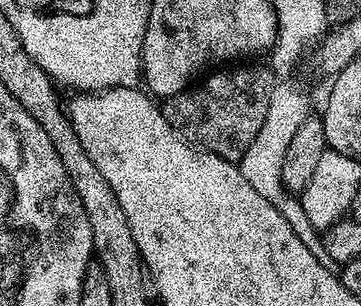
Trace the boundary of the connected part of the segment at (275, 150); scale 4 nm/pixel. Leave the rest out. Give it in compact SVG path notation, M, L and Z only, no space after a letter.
M275 88L272 99L268 103L268 115L264 127L260 127L260 135L256 135L256 139L252 139L252 143L244 151L240 168L244 179L248 179L248 184L259 195L264 195L264 199L268 199L268 203L272 203L272 207L276 207L276 211L280 211L280 215L288 219L288 223L292 223L292 231L296 231L296 235L304 242L304 247L312 251L312 256L328 271L338 273L340 263L332 259L328 251L324 251L324 247L320 244L319 230L312 227L312 222L308 220L301 200L286 189L282 182L284 151L288 151L288 143L292 143L292 138L296 136L300 123L304 123L304 119L311 116L311 113L310 101L300 90Z

